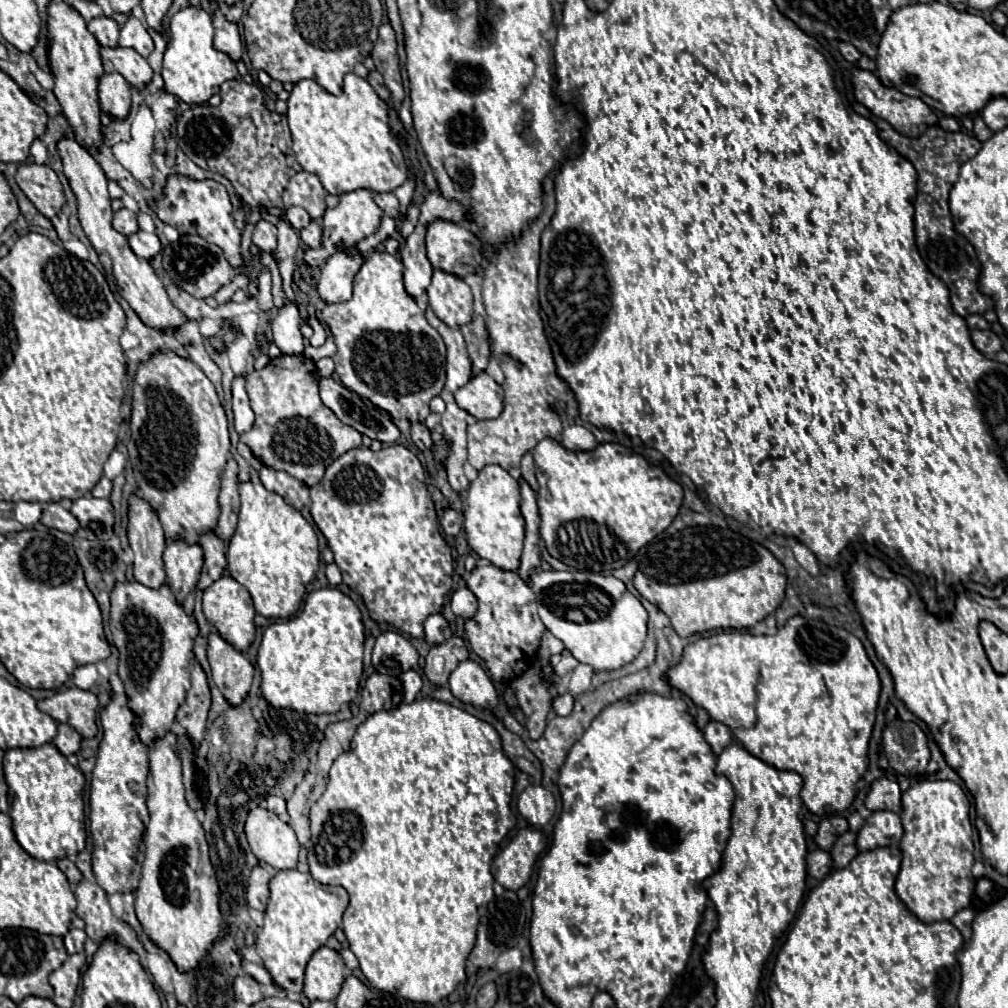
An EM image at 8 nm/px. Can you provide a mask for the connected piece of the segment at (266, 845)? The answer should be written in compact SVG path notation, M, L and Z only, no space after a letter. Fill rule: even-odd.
M251 809L245 835L253 855L275 869L295 869L299 857L299 841L295 831L267 809Z

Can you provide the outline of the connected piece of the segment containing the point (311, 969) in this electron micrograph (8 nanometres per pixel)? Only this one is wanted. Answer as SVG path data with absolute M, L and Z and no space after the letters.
M321 947L306 966L303 993L309 1001L333 1001L339 995L343 979L345 963L341 955L329 947Z

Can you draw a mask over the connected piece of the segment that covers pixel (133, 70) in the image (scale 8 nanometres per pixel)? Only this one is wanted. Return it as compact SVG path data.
M103 47L101 59L105 73L121 73L131 87L145 87L147 83L151 83L153 69L137 51L125 47Z

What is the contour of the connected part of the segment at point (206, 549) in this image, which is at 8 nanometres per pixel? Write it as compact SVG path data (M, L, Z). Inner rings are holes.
M207 533L203 535L203 571L201 571L201 579L199 579L199 585L197 589L199 591L205 591L211 583L215 583L225 567L227 567L227 559L225 559L225 545L223 541L215 535L215 533Z

